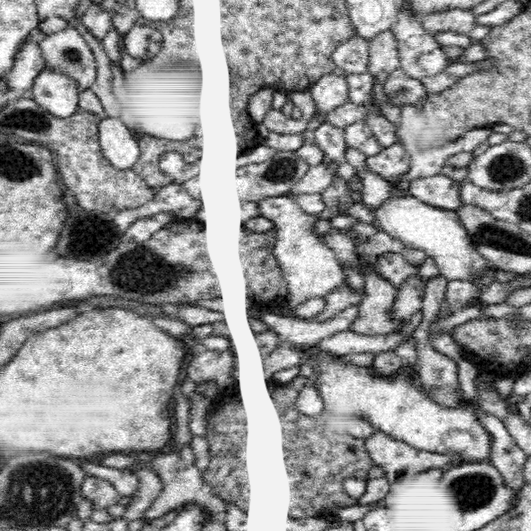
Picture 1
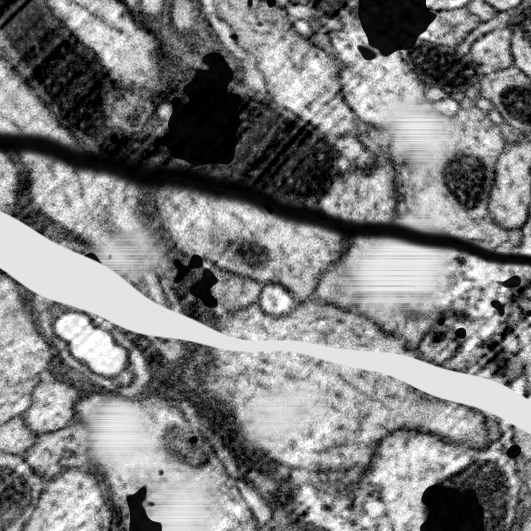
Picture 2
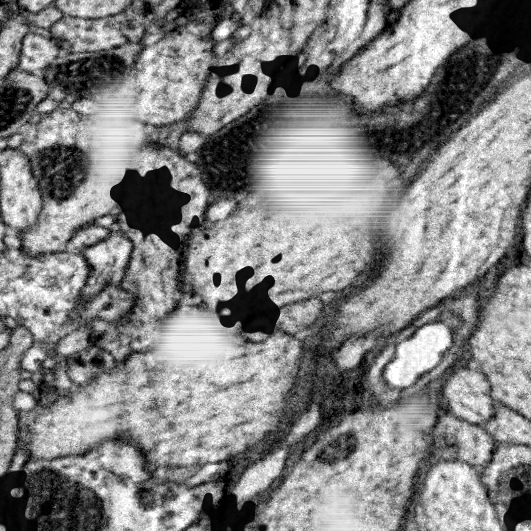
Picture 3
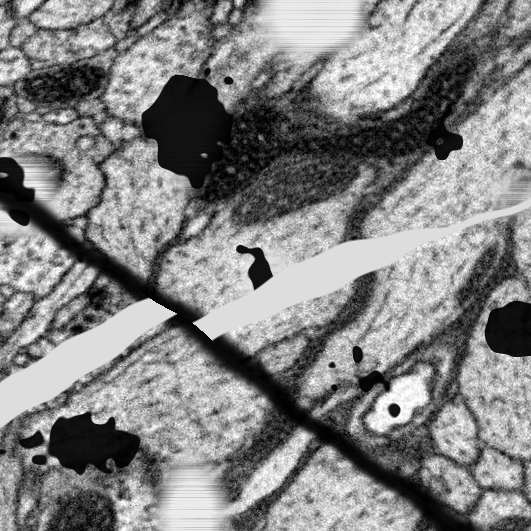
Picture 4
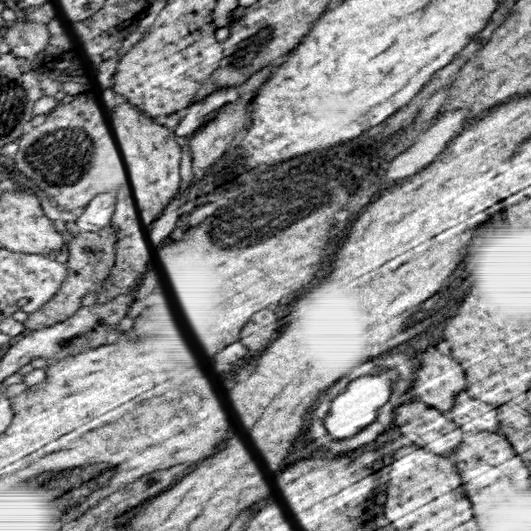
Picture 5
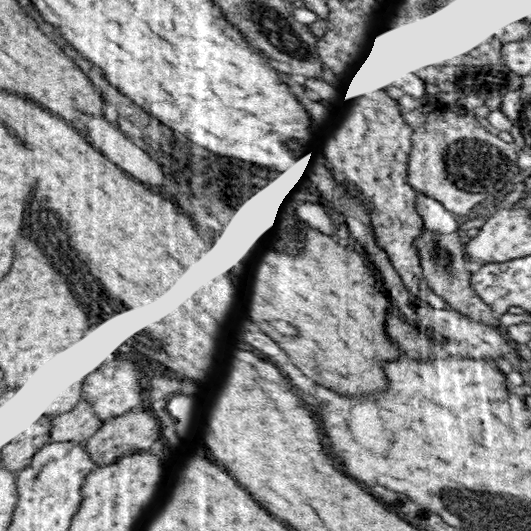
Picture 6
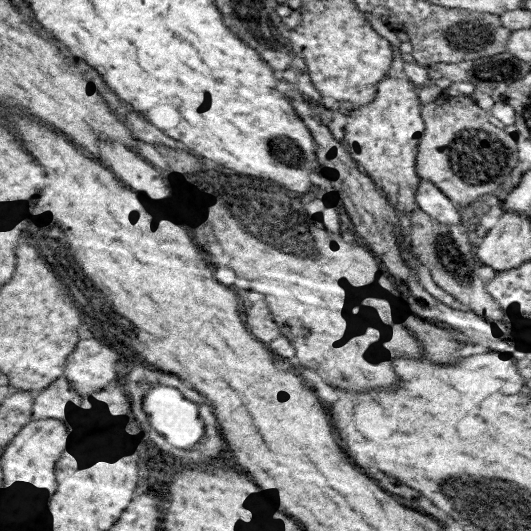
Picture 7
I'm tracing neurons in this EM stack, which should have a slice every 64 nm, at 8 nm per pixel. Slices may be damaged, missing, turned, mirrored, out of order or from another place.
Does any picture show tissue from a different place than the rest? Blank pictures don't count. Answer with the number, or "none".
1

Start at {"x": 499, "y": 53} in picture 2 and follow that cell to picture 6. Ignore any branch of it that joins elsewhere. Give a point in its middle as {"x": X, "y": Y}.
{"x": 521, "y": 57}

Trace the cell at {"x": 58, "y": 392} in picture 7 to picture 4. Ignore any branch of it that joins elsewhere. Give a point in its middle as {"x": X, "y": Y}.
{"x": 491, "y": 470}

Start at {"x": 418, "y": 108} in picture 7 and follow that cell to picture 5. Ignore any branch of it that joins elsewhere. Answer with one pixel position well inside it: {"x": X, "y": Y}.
{"x": 142, "y": 155}

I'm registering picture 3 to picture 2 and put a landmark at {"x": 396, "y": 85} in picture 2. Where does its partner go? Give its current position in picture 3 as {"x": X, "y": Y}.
{"x": 139, "y": 92}

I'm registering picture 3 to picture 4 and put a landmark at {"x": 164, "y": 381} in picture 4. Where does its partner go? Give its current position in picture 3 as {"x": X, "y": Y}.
{"x": 143, "y": 390}

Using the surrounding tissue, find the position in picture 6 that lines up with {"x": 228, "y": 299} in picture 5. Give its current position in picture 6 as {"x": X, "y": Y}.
{"x": 271, "y": 291}

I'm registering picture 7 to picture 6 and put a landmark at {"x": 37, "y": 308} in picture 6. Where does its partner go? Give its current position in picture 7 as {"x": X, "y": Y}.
{"x": 34, "y": 316}

